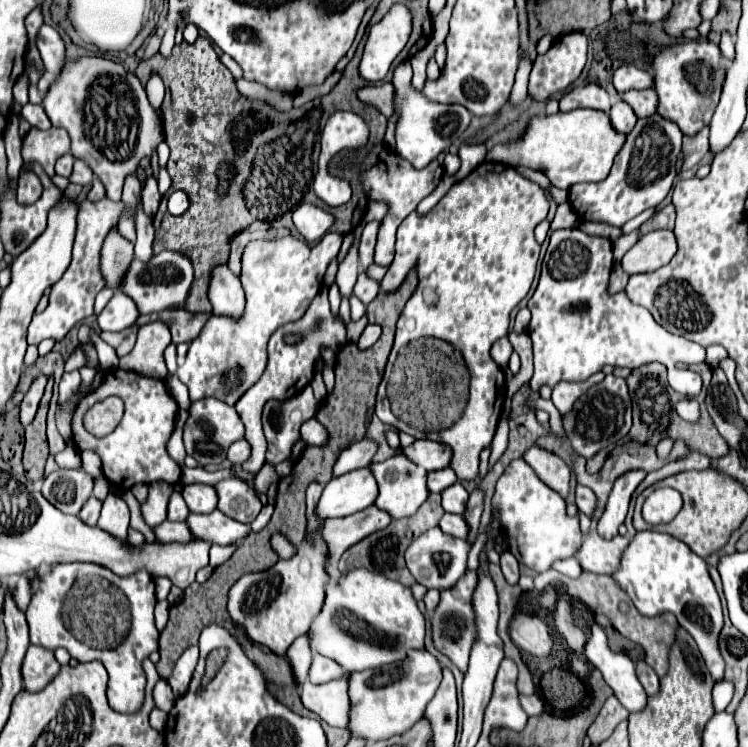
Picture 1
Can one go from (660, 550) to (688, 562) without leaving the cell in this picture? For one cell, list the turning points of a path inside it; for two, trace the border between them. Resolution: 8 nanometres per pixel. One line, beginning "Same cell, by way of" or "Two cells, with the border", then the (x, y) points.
Same cell, by way of (678, 566)

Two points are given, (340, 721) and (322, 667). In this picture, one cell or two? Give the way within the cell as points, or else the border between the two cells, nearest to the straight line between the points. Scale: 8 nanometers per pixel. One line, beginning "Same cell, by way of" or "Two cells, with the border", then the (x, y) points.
Two cells, with the border (308, 681), (311, 681), (314, 685), (319, 685), (327, 682), (332, 682), (334, 681), (334, 679), (339, 679), (345, 676)

